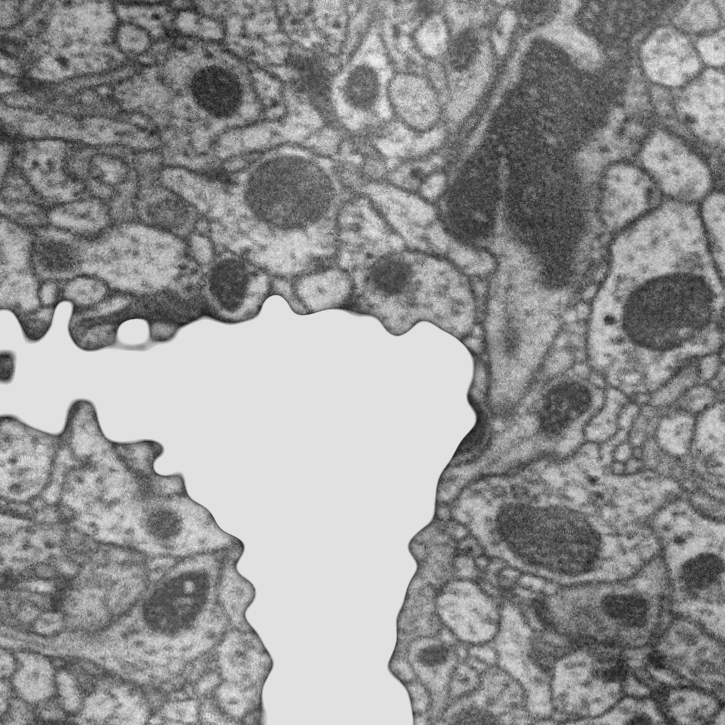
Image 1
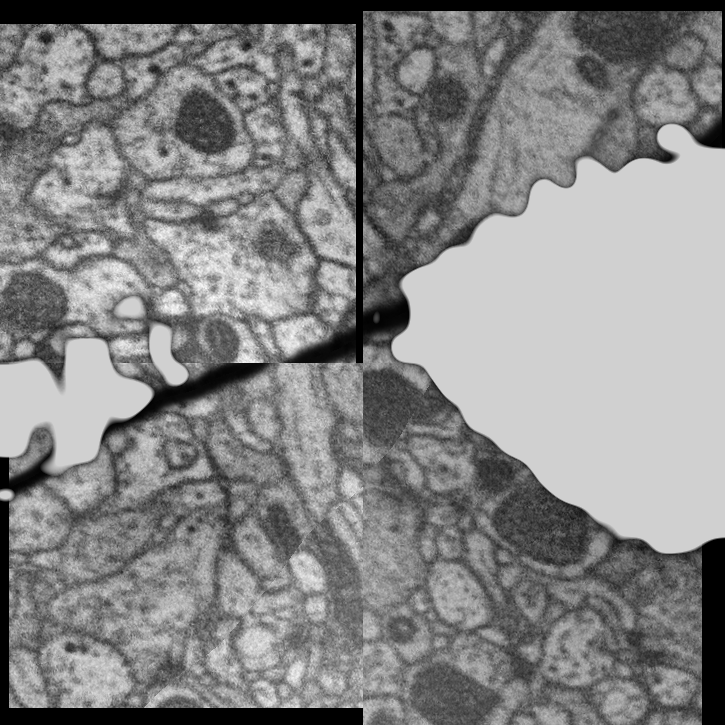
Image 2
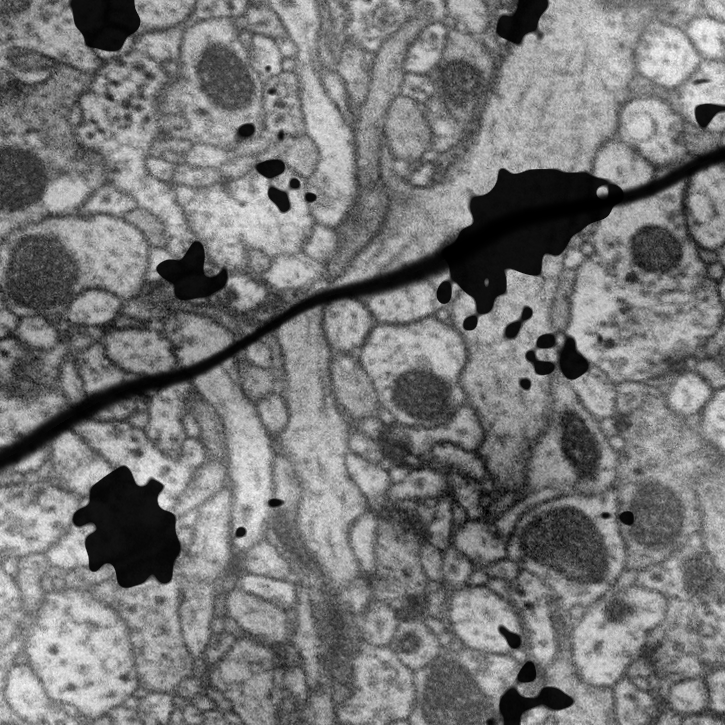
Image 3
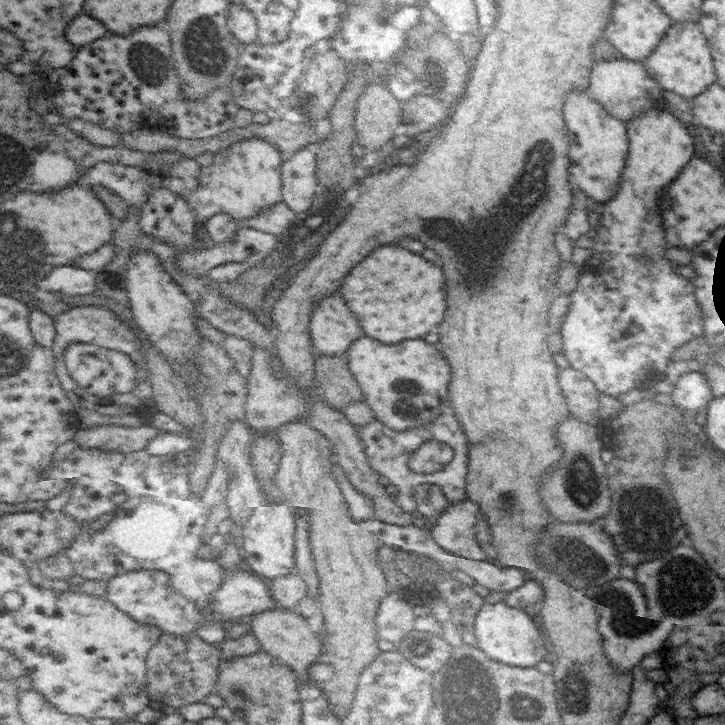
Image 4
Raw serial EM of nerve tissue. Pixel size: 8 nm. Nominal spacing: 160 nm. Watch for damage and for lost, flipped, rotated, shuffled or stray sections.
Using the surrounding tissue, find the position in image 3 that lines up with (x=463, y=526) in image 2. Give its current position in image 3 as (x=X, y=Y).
(x=478, y=541)

